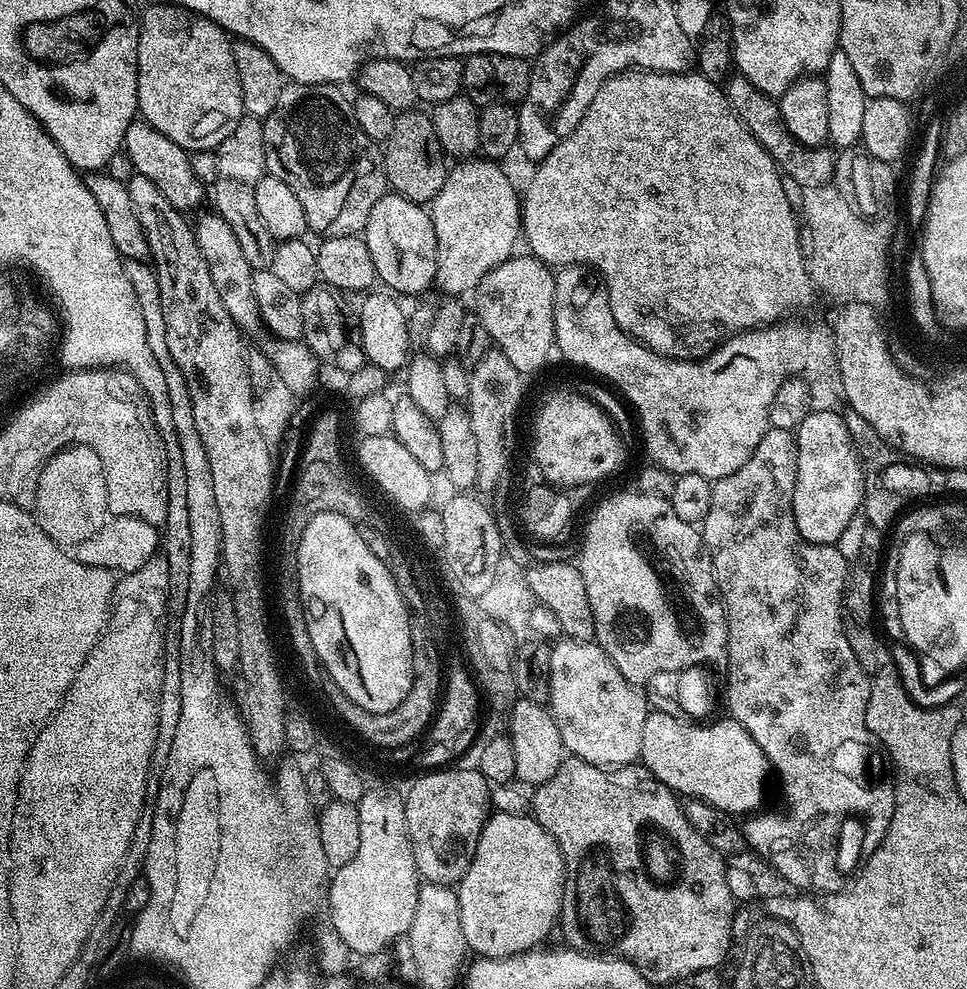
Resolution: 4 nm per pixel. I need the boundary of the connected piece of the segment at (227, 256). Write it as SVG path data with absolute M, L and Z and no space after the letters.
M215 210L201 211L200 217L194 220L194 231L198 250L202 250L202 258L206 258L206 270L210 270L210 278L214 282L214 291L218 298L222 298L222 306L234 318L234 322L240 327L241 333L261 331L262 321L260 311L256 305L254 294L253 266L246 262L246 253L243 252L234 230L230 230L226 218L222 218Z

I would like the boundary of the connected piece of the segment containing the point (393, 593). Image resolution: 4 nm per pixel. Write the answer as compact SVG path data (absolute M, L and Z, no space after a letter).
M326 512L318 513L309 519L309 524L302 529L298 536L299 544L295 548L296 576L300 580L301 598L308 600L308 613L310 617L310 638L316 641L318 658L326 662L326 670L330 670L335 680L340 680L341 691L345 693L358 706L372 712L388 712L394 710L412 686L412 640L409 610L399 593L398 586L390 570L370 550L370 546L362 538L362 534L346 517L341 514Z

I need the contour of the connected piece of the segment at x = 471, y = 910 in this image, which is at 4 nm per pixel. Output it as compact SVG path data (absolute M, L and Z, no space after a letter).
M493 811L488 819L484 821L484 829L478 838L478 846L474 850L474 858L456 888L456 897L460 907L460 917L462 918L462 934L466 934L468 947L473 953L476 952L477 957L489 956L490 958L501 960L519 952L530 952L533 948L541 947L549 939L551 928L558 923L560 907L564 901L564 855L558 850L558 842L554 842L551 834L531 815L519 816L518 814L502 814L501 812Z

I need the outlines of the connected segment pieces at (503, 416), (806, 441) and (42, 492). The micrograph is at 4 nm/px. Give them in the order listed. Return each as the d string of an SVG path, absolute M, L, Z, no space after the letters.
M489 350L482 362L475 364L469 375L469 398L466 411L470 426L474 430L474 439L478 445L478 478L481 489L491 486L504 468L505 460L512 442L512 416L522 408L524 400L525 377L510 363L510 358L498 350Z
M809 411L804 421L794 429L796 449L798 450L798 466L796 467L796 481L794 482L794 522L804 540L812 544L835 544L836 540L846 530L850 518L861 511L865 497L866 473L860 469L862 460L856 455L851 446L849 421L840 417L841 413L831 411Z
M85 444L68 445L44 464L32 513L43 532L64 548L77 547L107 523L110 513L105 468L92 447Z

